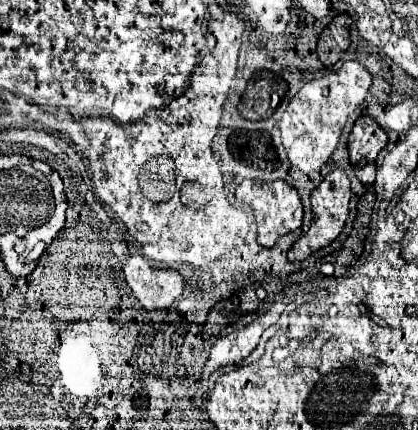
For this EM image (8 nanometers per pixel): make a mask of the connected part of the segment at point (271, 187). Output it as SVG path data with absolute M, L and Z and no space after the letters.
M245 180L245 182L239 184L239 188L235 188L235 202L239 204L239 210L247 210L247 212L251 210L252 212L251 208L253 208L255 222L257 222L257 228L259 228L257 242L261 246L267 246L269 248L269 246L275 244L277 238L285 236L287 232L293 232L293 230L301 228L301 218L303 218L301 198L299 198L297 190L293 186L289 186L287 182L283 182L283 180L275 180L271 184L255 182L255 180Z

